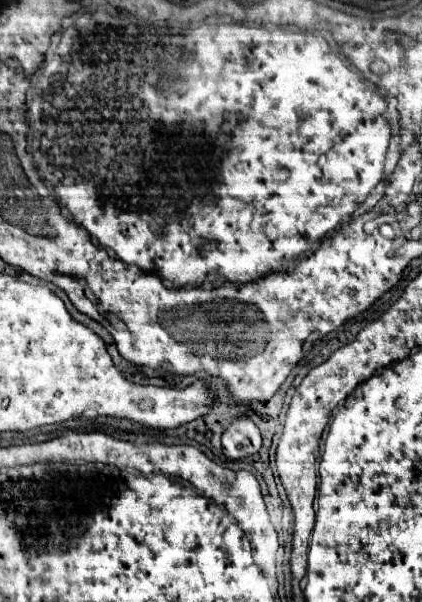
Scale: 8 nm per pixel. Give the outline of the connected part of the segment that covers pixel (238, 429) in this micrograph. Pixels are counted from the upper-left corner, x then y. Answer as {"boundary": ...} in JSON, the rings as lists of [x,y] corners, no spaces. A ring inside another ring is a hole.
{"boundary":[[[237,418],[223,432],[221,444],[222,452],[229,460],[241,460],[259,452],[261,434],[249,418]]]}

